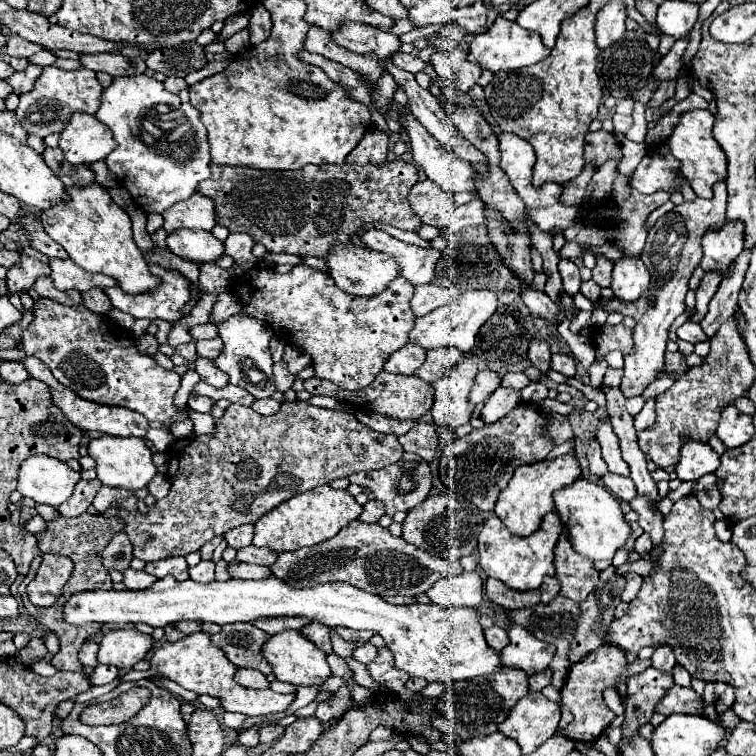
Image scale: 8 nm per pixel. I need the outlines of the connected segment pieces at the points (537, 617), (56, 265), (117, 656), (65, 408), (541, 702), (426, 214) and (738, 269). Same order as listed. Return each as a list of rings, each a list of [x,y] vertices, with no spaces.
[[[557,595],[549,605],[539,603],[539,605],[529,607],[529,609],[509,611],[509,619],[511,619],[511,621],[515,621],[515,623],[527,627],[537,639],[547,641],[547,643],[551,643],[551,645],[557,647],[557,653],[555,653],[555,657],[553,657],[553,661],[551,661],[551,665],[549,665],[549,669],[553,671],[551,685],[555,685],[557,689],[563,687],[565,677],[567,677],[569,667],[571,667],[571,663],[569,663],[569,649],[571,649],[571,641],[573,641],[575,631],[577,631],[577,621],[579,621],[579,617],[581,617],[581,607],[579,607],[579,603],[569,601],[567,597],[561,597],[561,595]]]
[[[51,259],[49,267],[51,267],[51,279],[55,281],[55,287],[61,291],[77,289],[79,293],[85,293],[93,287],[107,289],[107,287],[117,285],[113,277],[99,275],[99,273],[87,273],[81,267],[77,267],[71,259]]]
[[[133,627],[109,631],[97,653],[97,661],[105,665],[115,665],[119,669],[131,669],[137,661],[141,661],[147,651],[155,645],[153,635],[145,635]]]
[[[25,357],[23,359],[23,365],[27,367],[29,375],[33,379],[39,379],[39,381],[45,381],[49,387],[51,387],[51,395],[53,395],[53,403],[65,413],[65,417],[79,429],[83,431],[103,431],[107,435],[117,435],[117,437],[145,437],[147,435],[147,429],[149,429],[149,421],[145,415],[137,413],[137,411],[131,411],[131,409],[125,409],[125,407],[107,407],[107,405],[99,405],[99,403],[93,403],[93,401],[87,401],[87,399],[81,399],[79,395],[75,395],[71,389],[65,389],[65,385],[61,385],[53,375],[51,371],[43,365],[41,359],[37,357]]]
[[[529,693],[501,723],[501,733],[515,739],[525,755],[555,735],[559,719],[561,711],[557,703],[549,701],[543,693]]]
[[[425,179],[411,187],[409,205],[421,217],[423,223],[445,229],[449,215],[455,209],[455,201],[439,185]]]
[[[743,249],[737,261],[733,261],[733,269],[729,269],[727,277],[721,281],[715,297],[709,303],[709,311],[701,321],[701,327],[709,339],[737,309],[737,295],[741,291],[741,285],[749,267],[749,257],[751,257],[751,249]]]

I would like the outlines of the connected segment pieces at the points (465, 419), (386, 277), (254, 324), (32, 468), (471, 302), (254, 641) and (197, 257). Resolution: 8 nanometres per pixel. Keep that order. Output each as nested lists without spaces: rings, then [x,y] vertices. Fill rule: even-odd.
[[[465,355],[461,363],[433,383],[435,403],[431,415],[439,427],[455,431],[459,425],[469,423],[473,407],[467,403],[467,395],[477,371],[477,363]]]
[[[353,243],[333,247],[327,257],[327,265],[329,265],[329,275],[333,275],[337,287],[341,287],[341,291],[355,297],[375,297],[377,293],[381,293],[381,289],[389,287],[389,281],[401,275],[401,269],[397,269],[397,263],[391,257],[373,249],[361,249]]]
[[[235,313],[227,321],[217,323],[217,333],[223,339],[223,351],[221,351],[221,355],[217,359],[213,359],[213,363],[217,365],[217,369],[221,369],[223,373],[229,375],[229,383],[231,385],[237,385],[237,387],[247,389],[257,399],[271,397],[271,393],[275,391],[273,373],[271,373],[273,361],[271,361],[271,353],[269,353],[269,339],[273,335],[271,327],[265,325],[265,321],[257,321],[255,317],[245,317],[245,313]],[[247,359],[253,363],[255,369],[259,369],[265,375],[265,379],[263,379],[261,385],[251,383],[247,379]]]
[[[33,455],[19,467],[17,491],[23,497],[31,497],[35,503],[59,507],[71,497],[79,471],[73,471],[67,463],[61,463],[49,455]]]
[[[465,291],[459,293],[459,301],[451,305],[443,305],[429,315],[417,317],[413,329],[409,331],[409,343],[421,345],[425,351],[439,349],[447,345],[455,345],[459,351],[467,353],[475,345],[475,337],[481,325],[497,311],[497,297],[491,291]]]
[[[233,623],[223,625],[219,633],[211,635],[211,641],[229,657],[233,665],[257,669],[263,675],[269,675],[271,667],[261,655],[265,637],[267,635],[251,623]]]
[[[179,229],[167,237],[167,247],[189,261],[209,263],[225,255],[225,243],[219,241],[211,231]]]

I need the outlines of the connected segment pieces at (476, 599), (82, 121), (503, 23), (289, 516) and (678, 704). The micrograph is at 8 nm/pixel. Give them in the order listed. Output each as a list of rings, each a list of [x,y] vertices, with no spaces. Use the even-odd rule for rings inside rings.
[[[461,573],[439,579],[427,593],[439,607],[479,607],[483,601],[483,579],[479,573]]]
[[[75,113],[61,133],[59,147],[71,165],[91,165],[115,149],[115,139],[95,115]]]
[[[497,17],[491,29],[487,29],[485,33],[479,33],[479,35],[471,41],[469,61],[481,65],[483,69],[489,69],[489,71],[497,73],[497,71],[513,71],[513,69],[519,69],[519,67],[533,65],[533,63],[545,59],[549,53],[551,53],[551,49],[543,45],[539,33],[527,31],[527,29],[523,29],[523,27],[521,27],[519,23],[515,23],[515,21]]]
[[[321,485],[311,491],[299,493],[293,499],[283,501],[269,515],[263,515],[255,523],[253,545],[269,547],[275,553],[297,551],[301,547],[317,545],[317,543],[327,541],[333,535],[337,535],[347,523],[355,521],[361,515],[361,511],[363,511],[363,507],[347,491],[337,491],[337,489],[331,489],[329,485]]]
[[[673,685],[665,697],[655,705],[657,713],[673,715],[673,713],[685,713],[685,715],[697,715],[705,713],[705,699],[695,693],[693,687],[681,687]]]

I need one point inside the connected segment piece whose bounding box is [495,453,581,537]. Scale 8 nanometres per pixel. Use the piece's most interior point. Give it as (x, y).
(521, 506)

